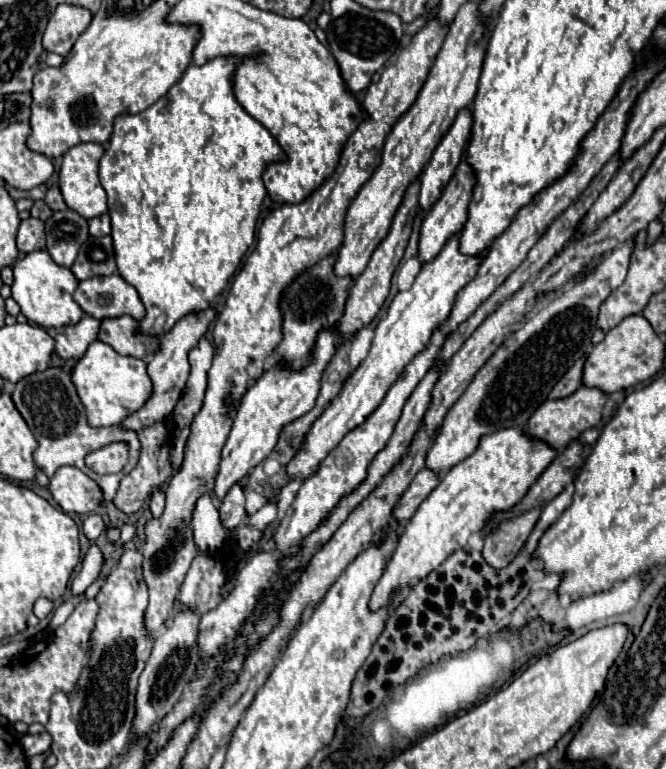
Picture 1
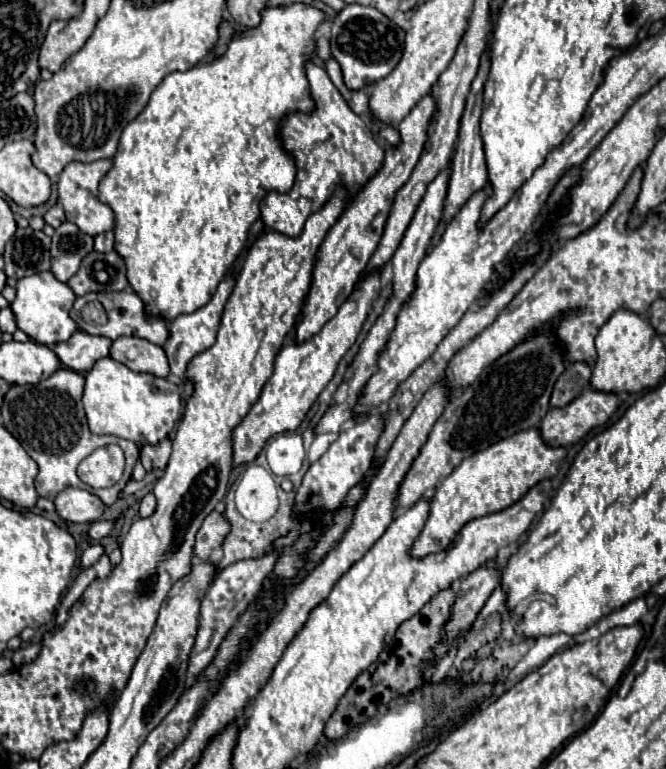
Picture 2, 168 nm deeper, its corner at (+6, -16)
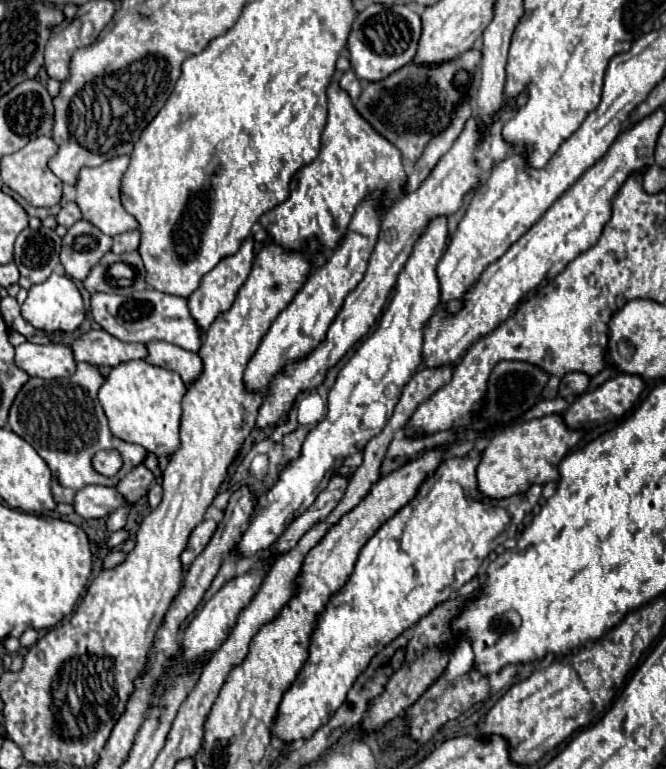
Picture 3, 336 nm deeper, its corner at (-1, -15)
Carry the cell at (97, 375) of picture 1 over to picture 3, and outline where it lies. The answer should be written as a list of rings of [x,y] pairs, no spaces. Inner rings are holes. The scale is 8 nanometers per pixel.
[[[127,361],[111,369],[99,389],[99,401],[115,437],[127,443],[143,445],[149,453],[161,457],[173,455],[179,447],[181,399],[185,391],[187,387],[175,371],[151,365],[147,361]]]

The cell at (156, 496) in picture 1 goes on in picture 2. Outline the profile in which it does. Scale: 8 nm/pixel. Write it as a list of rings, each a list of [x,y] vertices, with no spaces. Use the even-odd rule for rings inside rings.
[[[150,492],[142,498],[140,502],[140,516],[146,518],[146,516],[152,516],[154,514],[154,508],[156,508],[156,496]]]

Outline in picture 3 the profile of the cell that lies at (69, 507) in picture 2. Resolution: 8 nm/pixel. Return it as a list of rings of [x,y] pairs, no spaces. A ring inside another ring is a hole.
[[[89,485],[75,495],[75,511],[85,519],[99,519],[113,513],[117,507],[125,507],[127,501],[115,487]]]

